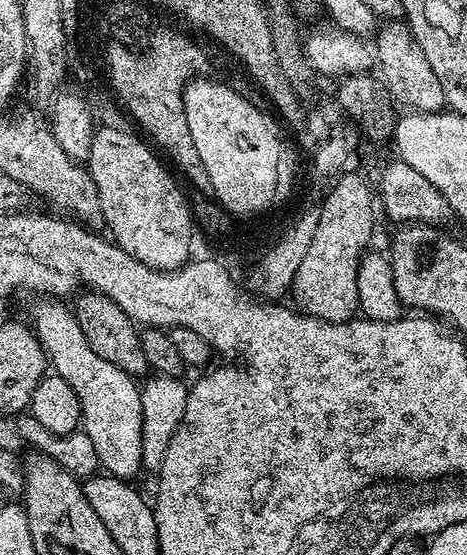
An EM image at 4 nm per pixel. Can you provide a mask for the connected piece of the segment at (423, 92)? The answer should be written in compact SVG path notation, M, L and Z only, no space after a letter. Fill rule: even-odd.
M387 20L382 23L379 34L374 35L380 57L378 69L383 72L382 85L392 99L394 97L403 108L414 108L419 112L439 112L444 109L441 80L433 73L429 60L425 60L425 52L421 52L421 44L411 35L411 27L406 21Z

